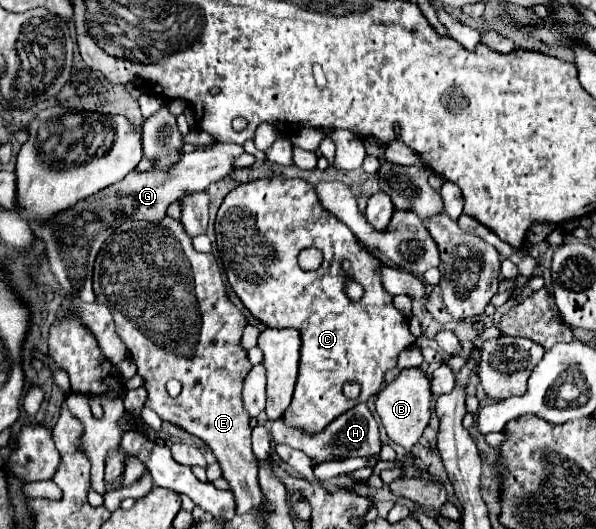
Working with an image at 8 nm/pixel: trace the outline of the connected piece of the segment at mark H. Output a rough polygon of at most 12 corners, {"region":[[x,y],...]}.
{"region":[[364,402],[320,434],[276,420],[270,436],[312,460],[380,452],[378,422]]}

